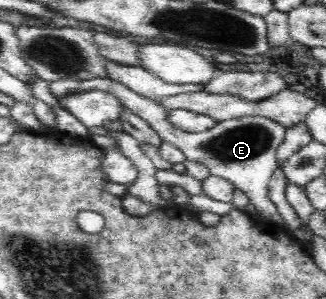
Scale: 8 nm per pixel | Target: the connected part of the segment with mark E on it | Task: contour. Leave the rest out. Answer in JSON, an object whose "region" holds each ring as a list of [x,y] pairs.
{"region":[[[99,77],[95,79],[59,79],[59,81],[49,82],[49,89],[57,98],[69,97],[73,93],[83,93],[83,91],[106,91],[116,95],[119,100],[131,110],[133,114],[145,120],[147,124],[161,136],[162,140],[179,148],[186,159],[197,161],[209,168],[211,175],[221,177],[233,184],[237,189],[246,193],[258,211],[258,220],[273,223],[276,226],[283,226],[283,218],[278,214],[276,205],[272,203],[268,196],[268,184],[275,171],[280,168],[280,161],[277,157],[277,149],[286,138],[287,128],[283,125],[260,116],[241,117],[240,119],[217,122],[213,129],[201,133],[186,133],[175,128],[167,120],[166,107],[153,102],[148,97],[143,97],[135,91],[131,91],[125,85],[113,81],[109,77]]]}

